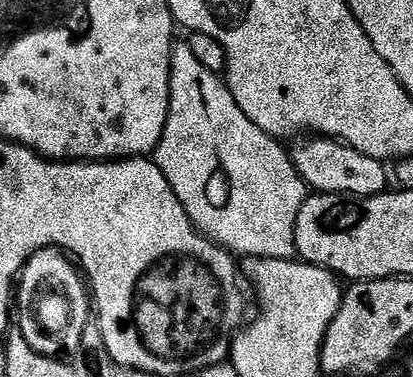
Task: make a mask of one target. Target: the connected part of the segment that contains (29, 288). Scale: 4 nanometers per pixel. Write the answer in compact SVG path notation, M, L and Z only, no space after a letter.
M61 250L37 251L26 262L16 283L17 334L22 335L36 353L66 357L69 351L83 346L88 334L86 318L89 315L91 318L92 303L83 276L76 270L75 264Z

